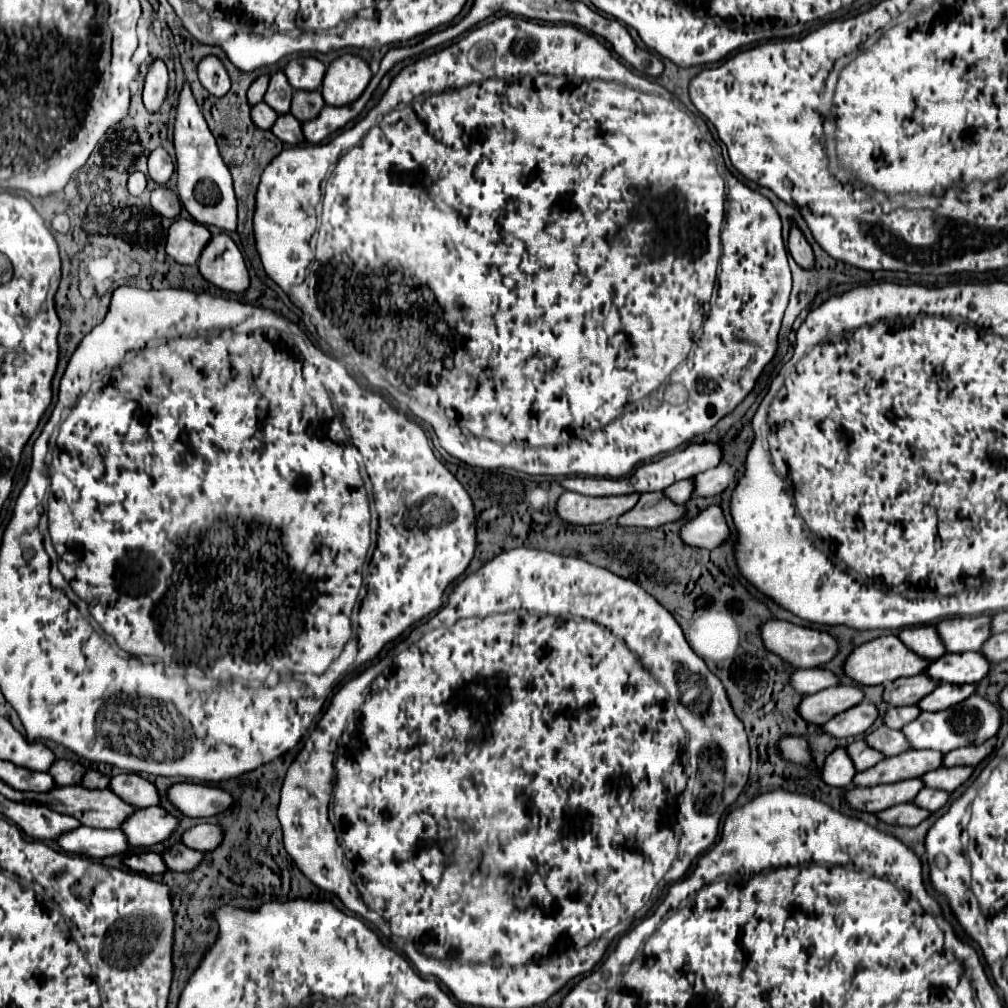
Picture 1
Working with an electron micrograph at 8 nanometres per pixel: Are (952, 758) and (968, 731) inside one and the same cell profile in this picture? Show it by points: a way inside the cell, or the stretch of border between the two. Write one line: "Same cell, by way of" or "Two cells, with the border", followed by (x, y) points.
Two cells, with the border (943, 755), (956, 748), (983, 744), (986, 740), (995, 737)

